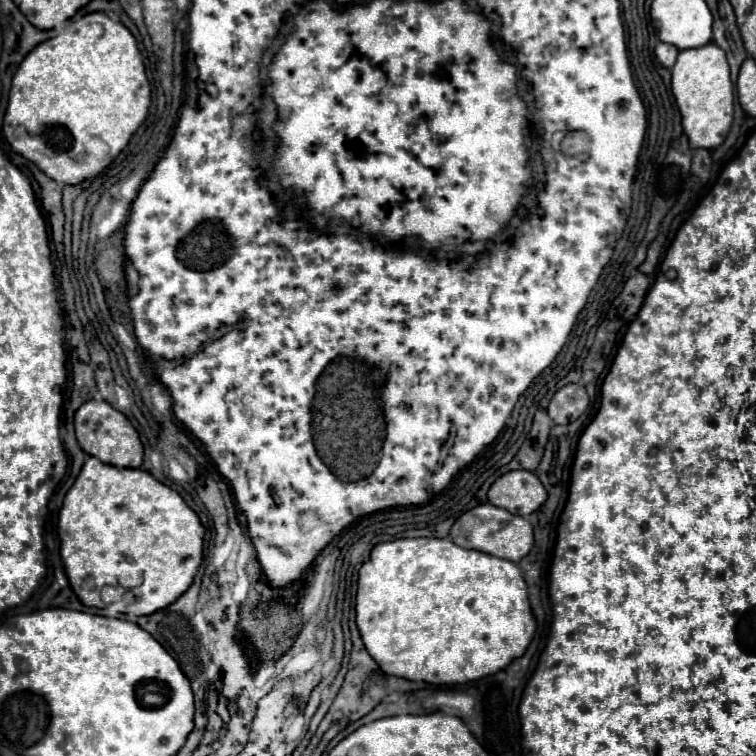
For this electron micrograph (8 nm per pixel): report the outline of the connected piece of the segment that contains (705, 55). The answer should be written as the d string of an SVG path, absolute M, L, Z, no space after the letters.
M713 42L695 50L681 50L671 76L671 92L681 112L681 124L685 120L683 132L689 138L689 146L713 150L723 144L733 122L733 84L725 52Z

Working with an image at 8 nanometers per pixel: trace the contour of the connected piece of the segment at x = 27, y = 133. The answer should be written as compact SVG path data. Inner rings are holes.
M103 12L85 14L55 38L41 42L21 62L13 76L9 106L3 118L3 134L13 152L37 164L59 184L81 184L103 172L129 144L135 130L145 122L151 104L151 88L133 34ZM81 156L81 162L75 160Z

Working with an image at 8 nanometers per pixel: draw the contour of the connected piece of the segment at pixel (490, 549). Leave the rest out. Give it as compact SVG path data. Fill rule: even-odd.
M479 504L467 512L463 512L451 532L449 538L463 548L473 548L473 550L481 550L485 554L497 556L497 558L505 558L511 562L519 562L523 556L527 556L527 552L533 546L533 528L531 524L519 516L519 514L511 514L503 508L497 508L493 504Z

